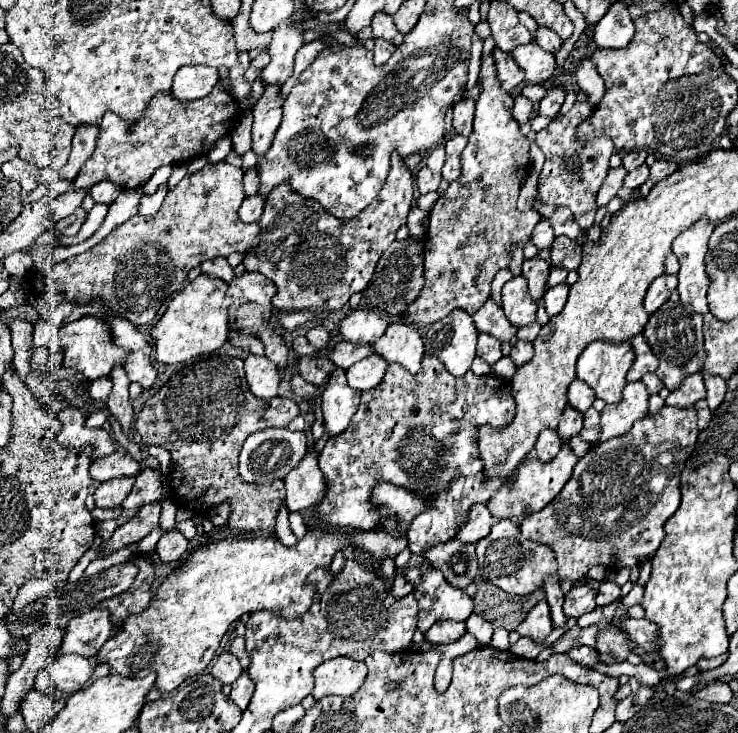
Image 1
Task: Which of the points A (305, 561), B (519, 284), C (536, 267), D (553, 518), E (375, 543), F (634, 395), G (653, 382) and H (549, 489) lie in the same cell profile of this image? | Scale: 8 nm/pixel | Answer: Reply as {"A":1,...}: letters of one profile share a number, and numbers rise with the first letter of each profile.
{"A":1,"B":2,"C":3,"D":4,"E":1,"F":5,"G":6,"H":7}

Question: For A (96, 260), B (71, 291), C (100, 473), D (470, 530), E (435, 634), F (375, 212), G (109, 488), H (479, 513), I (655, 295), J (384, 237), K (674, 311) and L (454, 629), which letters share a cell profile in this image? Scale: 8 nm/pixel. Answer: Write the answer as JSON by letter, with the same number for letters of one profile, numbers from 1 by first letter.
{"A":1,"B":1,"C":2,"D":3,"E":4,"F":5,"G":6,"H":3,"I":7,"J":5,"K":8,"L":4}

